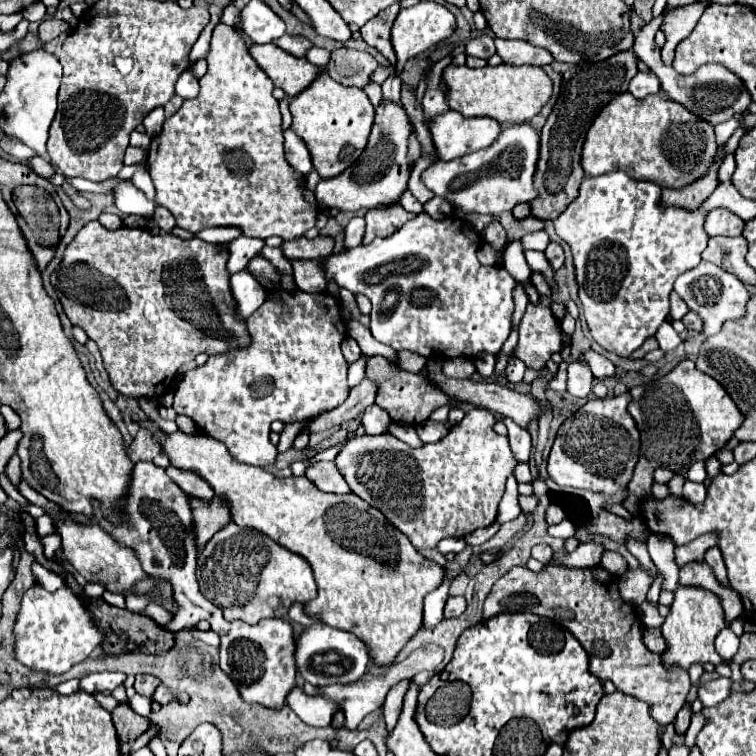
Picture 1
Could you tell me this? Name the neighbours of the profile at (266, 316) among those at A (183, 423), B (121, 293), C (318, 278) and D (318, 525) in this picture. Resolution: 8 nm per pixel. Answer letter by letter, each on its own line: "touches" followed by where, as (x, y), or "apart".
A: touches (192, 421)
B: touches (236, 347)
C: touches (309, 291)
D: touches (230, 452)

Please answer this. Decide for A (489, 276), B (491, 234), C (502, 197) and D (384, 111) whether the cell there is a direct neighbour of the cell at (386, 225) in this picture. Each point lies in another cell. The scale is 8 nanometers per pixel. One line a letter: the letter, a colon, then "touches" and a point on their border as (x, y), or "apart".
A: touches (390, 234)
B: apart
C: apart
D: touches (383, 205)

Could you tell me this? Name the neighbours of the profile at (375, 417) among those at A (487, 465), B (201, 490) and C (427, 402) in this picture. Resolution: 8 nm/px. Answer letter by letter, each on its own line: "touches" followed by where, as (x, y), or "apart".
A: touches (376, 434)
B: apart
C: touches (385, 411)

